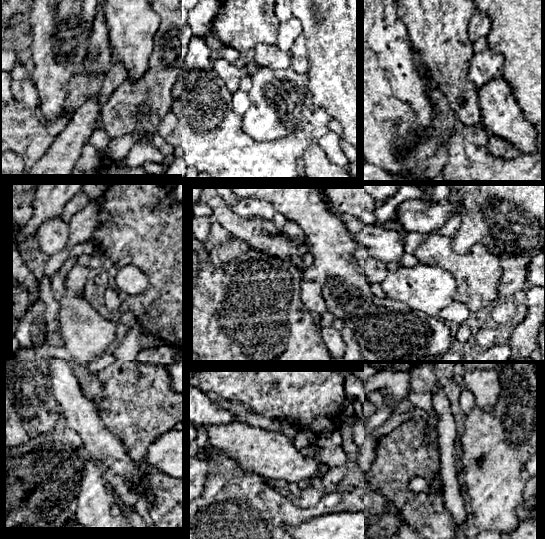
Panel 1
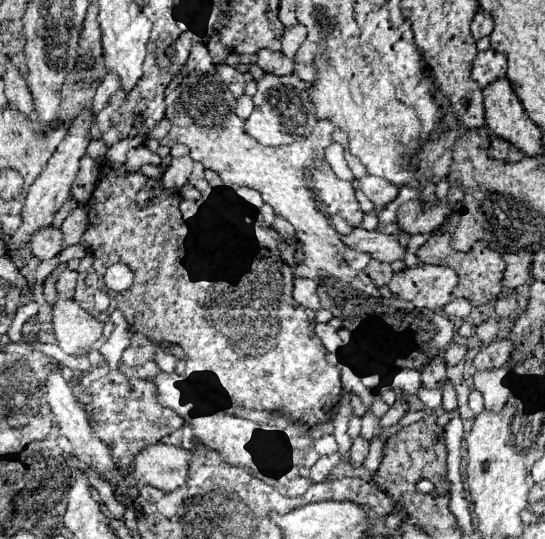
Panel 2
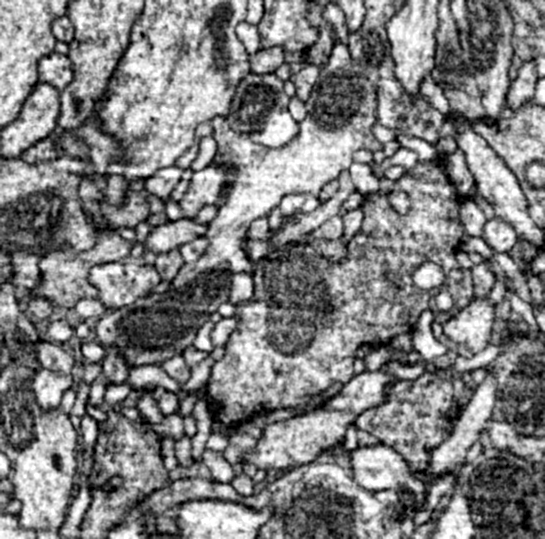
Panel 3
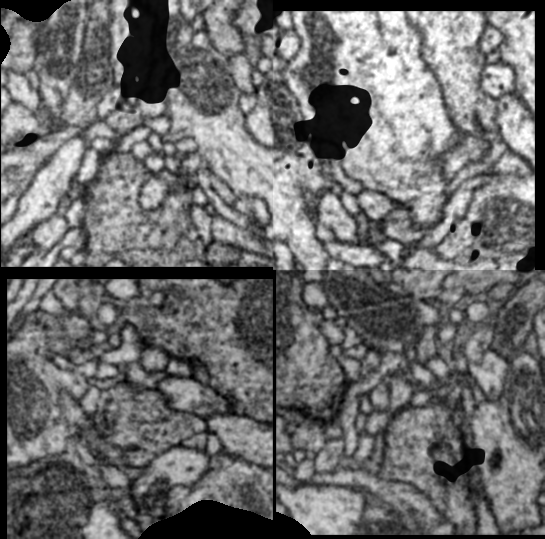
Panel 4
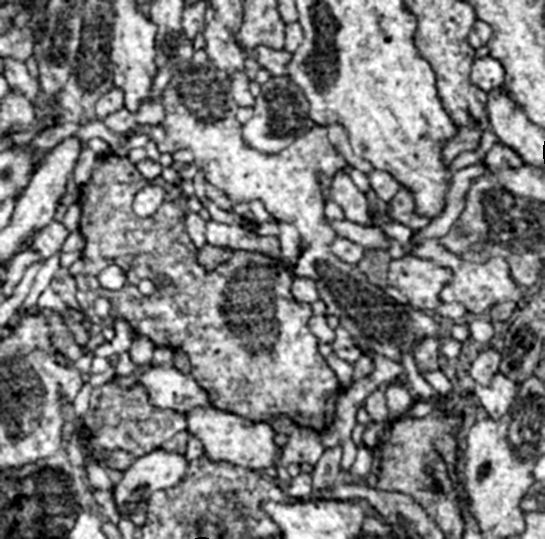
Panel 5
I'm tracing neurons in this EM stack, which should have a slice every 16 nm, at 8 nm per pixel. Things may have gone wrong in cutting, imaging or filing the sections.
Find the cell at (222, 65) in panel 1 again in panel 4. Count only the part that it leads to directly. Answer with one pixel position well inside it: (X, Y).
(242, 69)

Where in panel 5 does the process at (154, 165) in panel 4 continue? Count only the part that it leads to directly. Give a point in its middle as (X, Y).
(151, 170)

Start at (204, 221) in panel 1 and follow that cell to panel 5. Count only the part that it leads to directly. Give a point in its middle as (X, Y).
(195, 224)

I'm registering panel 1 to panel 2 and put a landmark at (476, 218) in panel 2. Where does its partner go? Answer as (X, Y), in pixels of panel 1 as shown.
(476, 222)

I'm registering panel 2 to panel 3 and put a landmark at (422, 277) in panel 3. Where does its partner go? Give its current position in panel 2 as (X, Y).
(123, 278)

